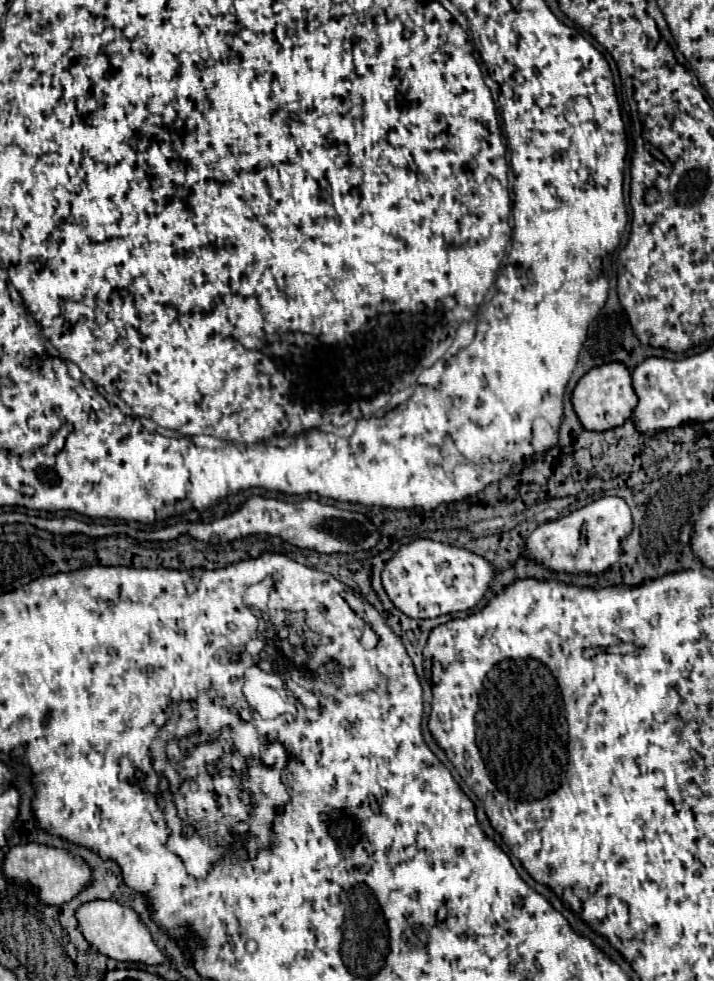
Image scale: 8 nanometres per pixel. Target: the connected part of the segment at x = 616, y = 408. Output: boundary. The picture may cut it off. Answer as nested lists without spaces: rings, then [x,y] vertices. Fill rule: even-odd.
[[[618,362],[592,368],[576,384],[574,394],[572,394],[572,404],[574,404],[574,410],[586,430],[602,432],[602,430],[622,426],[632,416],[632,410],[638,404],[638,396],[632,388],[630,370],[626,368],[626,364],[618,364]]]

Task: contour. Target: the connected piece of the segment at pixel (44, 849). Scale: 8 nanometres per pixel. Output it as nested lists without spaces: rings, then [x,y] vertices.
[[[36,842],[10,848],[4,860],[4,874],[14,882],[32,884],[38,890],[38,898],[44,904],[52,904],[52,906],[62,906],[64,902],[70,902],[74,896],[78,896],[82,890],[86,890],[92,884],[90,864],[86,864],[82,858],[74,856],[64,848],[44,846]]]

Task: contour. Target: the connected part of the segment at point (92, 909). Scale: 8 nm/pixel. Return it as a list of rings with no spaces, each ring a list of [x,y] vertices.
[[[94,900],[76,912],[76,918],[80,922],[80,930],[84,938],[98,948],[100,954],[110,956],[120,962],[142,962],[142,964],[162,964],[168,962],[168,956],[156,946],[156,942],[150,936],[150,930],[140,920],[138,912],[134,912],[128,906],[122,906],[114,900]]]

